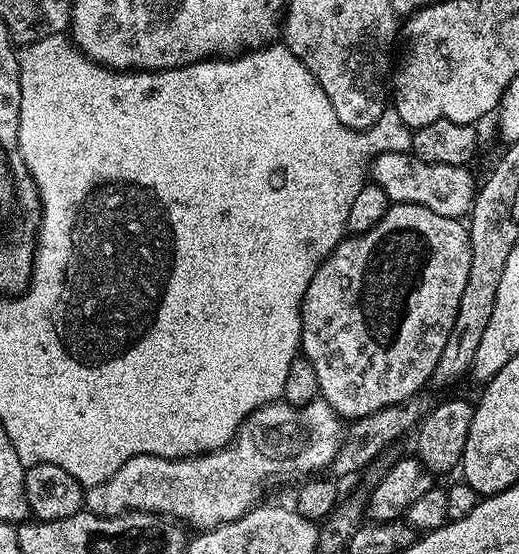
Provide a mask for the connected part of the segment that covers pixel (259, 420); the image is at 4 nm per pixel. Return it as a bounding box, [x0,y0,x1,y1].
[84,399,343,530]

